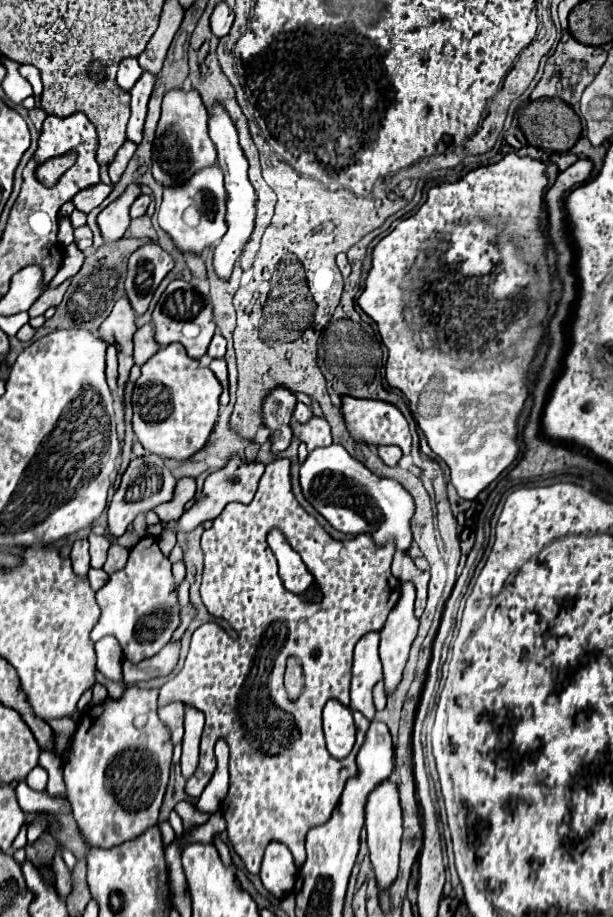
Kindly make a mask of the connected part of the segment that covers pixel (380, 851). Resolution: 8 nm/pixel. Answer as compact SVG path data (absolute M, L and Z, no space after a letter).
M389 778L379 782L367 798L365 806L365 826L367 826L367 844L371 854L371 864L377 876L379 888L389 888L389 884L397 876L399 864L399 842L401 842L401 804L399 804L399 788Z

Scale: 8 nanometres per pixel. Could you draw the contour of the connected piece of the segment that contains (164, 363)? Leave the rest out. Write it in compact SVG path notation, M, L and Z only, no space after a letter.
M175 342L159 348L159 352L141 366L141 376L133 388L133 432L147 452L187 460L205 446L217 422L219 394L221 384L215 374L201 366L199 360L187 356L183 344Z

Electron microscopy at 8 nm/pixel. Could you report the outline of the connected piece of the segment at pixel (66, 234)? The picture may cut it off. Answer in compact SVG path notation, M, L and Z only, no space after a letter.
M69 217L58 220L57 241L63 247L68 246L74 241L73 228Z

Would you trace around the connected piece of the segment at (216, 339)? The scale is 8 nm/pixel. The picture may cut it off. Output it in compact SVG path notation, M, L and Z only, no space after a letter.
M217 332L217 334L213 336L207 354L209 354L211 358L221 358L221 356L225 356L225 338L223 338L223 334Z

